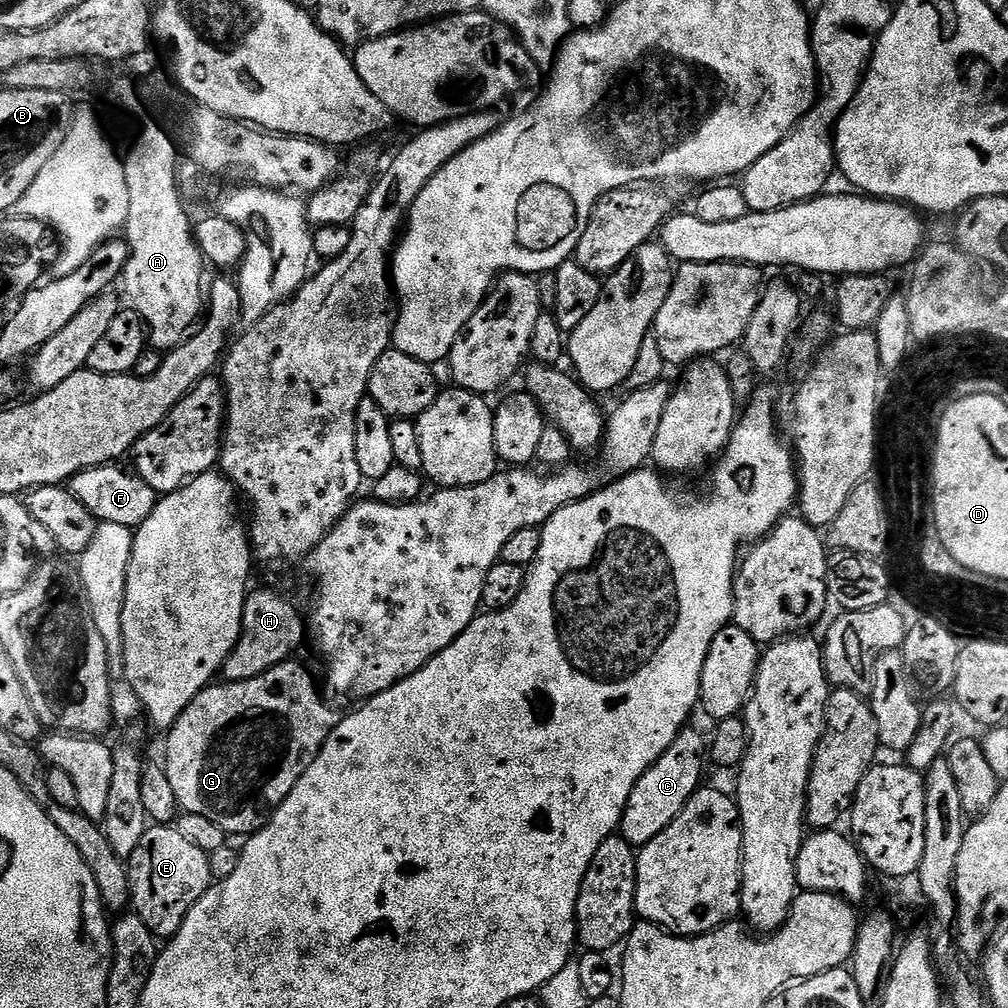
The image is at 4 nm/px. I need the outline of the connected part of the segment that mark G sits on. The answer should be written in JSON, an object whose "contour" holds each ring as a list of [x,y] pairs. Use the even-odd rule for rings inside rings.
{"contour":[[[289,658],[283,660],[278,666],[266,670],[266,674],[258,674],[256,678],[213,682],[208,687],[203,688],[194,698],[194,702],[190,702],[190,706],[186,706],[186,710],[174,722],[174,726],[167,729],[168,745],[164,748],[162,767],[168,776],[170,786],[174,786],[176,803],[185,813],[193,812],[202,818],[210,818],[210,822],[222,826],[225,834],[237,832],[240,838],[244,838],[253,832],[259,832],[261,828],[267,825],[272,813],[276,811],[276,807],[287,798],[290,790],[294,790],[298,778],[302,778],[302,774],[306,774],[306,770],[312,765],[317,754],[320,753],[320,747],[326,742],[326,738],[331,732],[335,730],[337,723],[338,716],[335,716],[328,709],[328,704],[324,701],[323,694],[316,689],[316,682],[311,674],[296,661],[296,658]]]}

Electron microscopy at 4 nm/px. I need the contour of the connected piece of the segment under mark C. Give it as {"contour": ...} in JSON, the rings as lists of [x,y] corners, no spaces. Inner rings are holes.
{"contour":[[[685,726],[646,774],[638,778],[634,790],[630,790],[630,798],[626,810],[620,819],[619,835],[623,836],[624,841],[633,846],[643,846],[648,844],[690,802],[690,798],[696,793],[696,789],[701,787],[704,776],[704,760],[706,764],[706,736],[693,726]]]}

